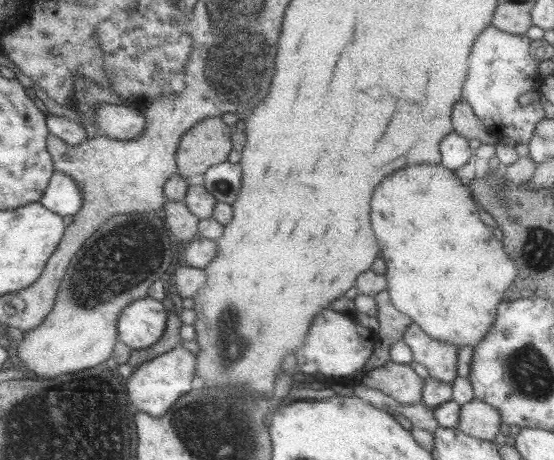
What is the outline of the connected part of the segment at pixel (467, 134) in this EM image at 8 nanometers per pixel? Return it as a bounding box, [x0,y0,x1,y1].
[452,99,499,144]

